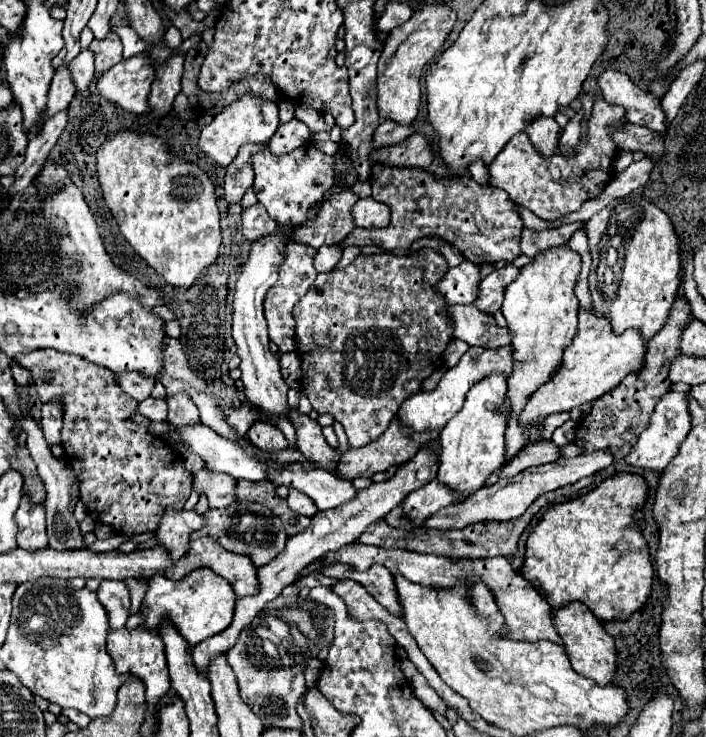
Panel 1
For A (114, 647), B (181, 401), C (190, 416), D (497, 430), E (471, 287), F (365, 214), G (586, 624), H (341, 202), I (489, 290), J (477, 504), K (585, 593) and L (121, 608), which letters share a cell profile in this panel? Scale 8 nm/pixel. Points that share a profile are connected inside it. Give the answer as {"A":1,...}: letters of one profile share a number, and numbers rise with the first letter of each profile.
{"A":1,"B":2,"C":2,"D":3,"E":4,"F":5,"G":6,"H":7,"I":8,"J":9,"K":10,"L":11}

